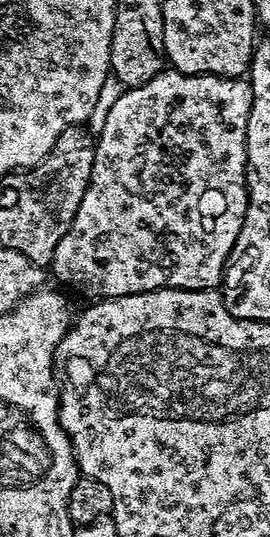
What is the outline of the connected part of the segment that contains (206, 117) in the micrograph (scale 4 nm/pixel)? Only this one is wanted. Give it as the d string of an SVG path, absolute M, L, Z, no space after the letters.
M165 69L156 74L150 81L137 87L124 89L118 101L110 108L98 138L94 165L82 205L72 219L70 229L58 241L52 254L50 271L57 275L68 287L81 291L84 295L93 295L93 300L121 299L134 293L157 291L163 287L186 289L187 291L210 291L221 286L224 277L224 266L228 263L230 249L238 241L242 221L248 208L248 184L244 182L246 169L246 125L252 108L252 84L247 78L225 79L222 75L183 75L175 69Z

